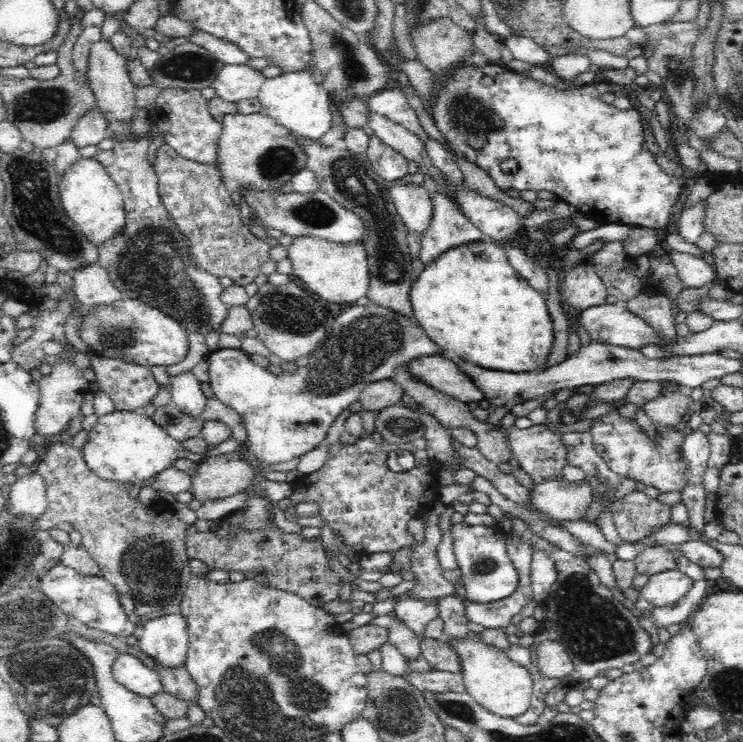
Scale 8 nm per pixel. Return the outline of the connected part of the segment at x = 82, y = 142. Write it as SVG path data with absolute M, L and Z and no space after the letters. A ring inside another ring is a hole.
M94 106L88 114L78 118L69 138L74 146L86 148L86 146L96 146L101 140L107 139L107 136L105 116L97 106Z

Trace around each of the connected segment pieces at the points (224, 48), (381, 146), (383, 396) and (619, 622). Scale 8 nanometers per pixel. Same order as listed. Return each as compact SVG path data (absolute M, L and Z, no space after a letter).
M199 29L190 35L187 40L197 46L201 46L201 48L205 48L213 58L216 58L224 65L244 64L250 59L239 46L222 40L221 38L216 38L212 34L208 34Z
M375 134L370 137L364 154L372 164L374 172L388 182L394 182L408 174L409 161L400 152L382 142L382 139Z
M392 378L373 383L361 393L359 402L364 412L376 412L401 402L404 390Z
M530 534L529 540L532 542L531 548L543 550L554 561L557 579L550 589L550 595L544 601L547 607L546 617L538 623L533 635L534 643L529 647L529 673L533 680L533 695L530 708L515 718L524 726L536 724L542 719L541 715L546 708L546 694L562 682L562 679L548 678L541 673L537 663L537 647L540 642L554 640L567 650L575 666L566 676L570 686L579 686L580 682L588 681L609 668L622 669L625 664L639 664L640 658L650 653L653 648L651 636L640 625L636 614L624 606L621 596L615 595L610 587L600 582L586 559L578 558L536 534Z

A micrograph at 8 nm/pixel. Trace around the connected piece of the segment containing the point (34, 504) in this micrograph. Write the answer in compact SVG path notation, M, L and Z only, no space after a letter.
M33 468L30 474L18 478L11 485L6 509L13 516L28 514L40 516L47 508L46 483Z

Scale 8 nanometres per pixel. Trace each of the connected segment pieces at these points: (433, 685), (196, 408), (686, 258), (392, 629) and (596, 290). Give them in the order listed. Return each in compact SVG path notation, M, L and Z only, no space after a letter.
M431 669L426 672L410 672L410 674L406 674L404 678L420 691L426 690L441 693L467 692L461 673Z
M191 371L182 372L169 380L171 381L171 403L185 414L198 418L204 412L208 400L203 392L202 383Z
M666 248L685 287L700 288L714 280L715 269L707 259Z
M394 614L376 616L369 621L370 624L388 628L389 642L400 651L407 660L416 660L422 656L421 640L414 635L402 621Z
M588 262L572 267L563 279L562 288L569 304L579 312L606 303L606 285Z

